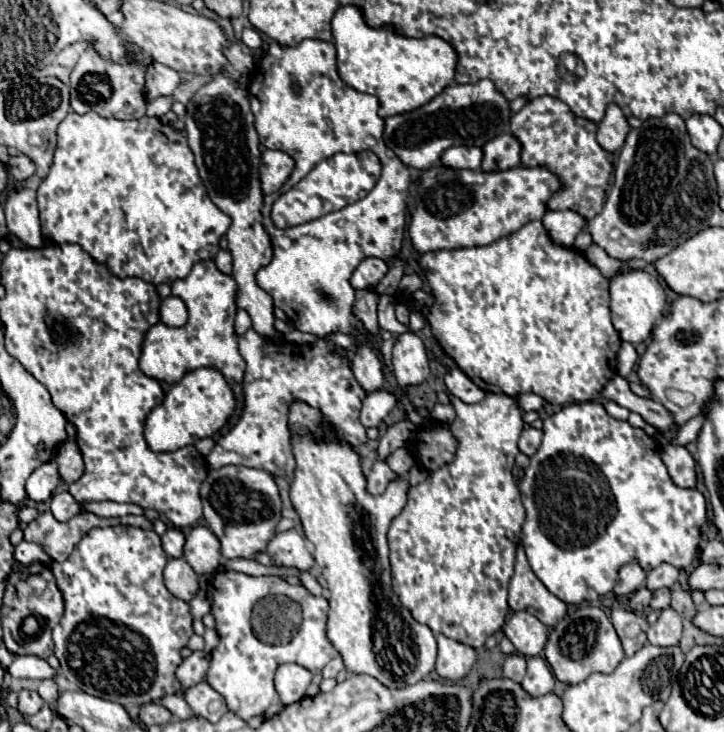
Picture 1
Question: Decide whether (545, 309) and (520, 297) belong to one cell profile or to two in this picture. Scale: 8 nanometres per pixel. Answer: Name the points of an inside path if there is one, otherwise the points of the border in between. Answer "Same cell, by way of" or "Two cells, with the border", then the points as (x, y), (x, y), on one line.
Same cell, by way of (532, 302)

